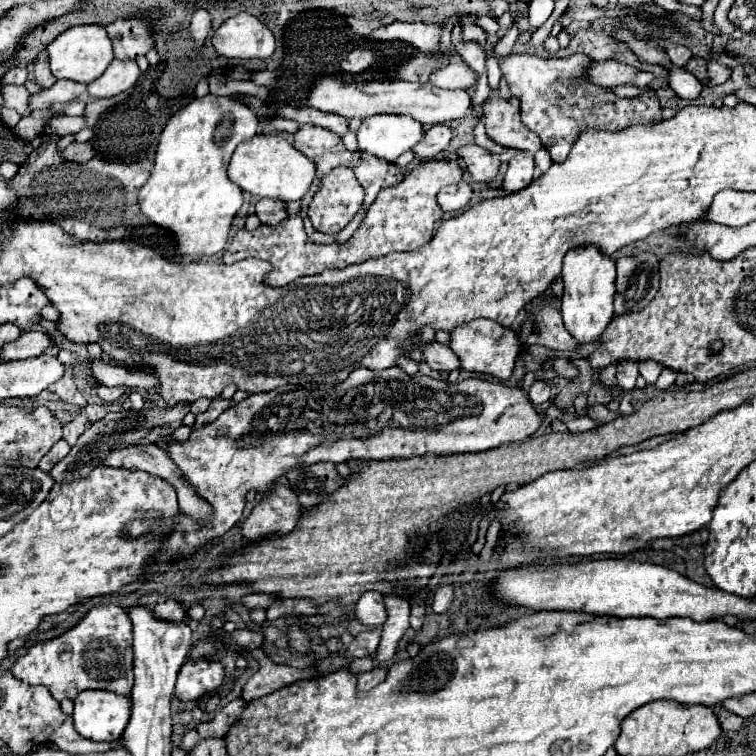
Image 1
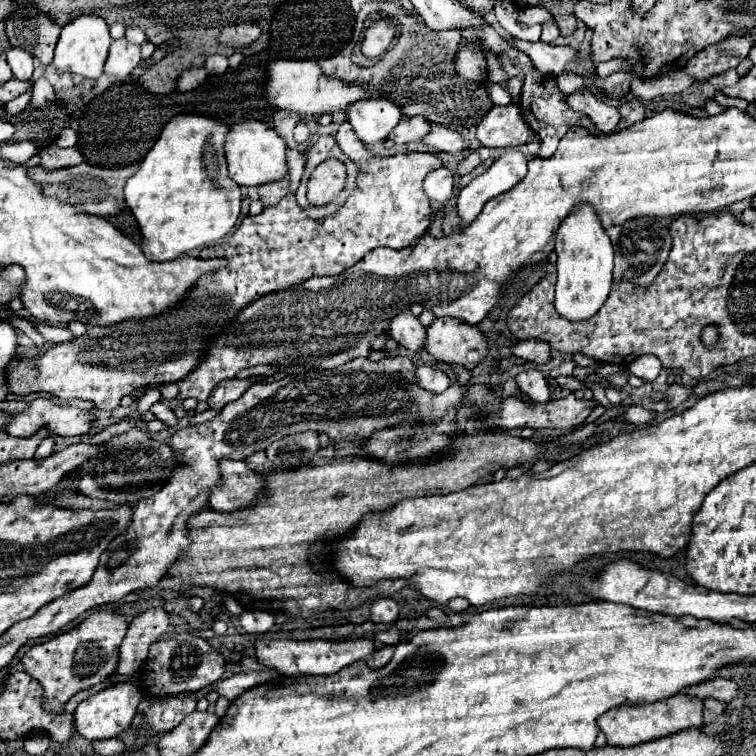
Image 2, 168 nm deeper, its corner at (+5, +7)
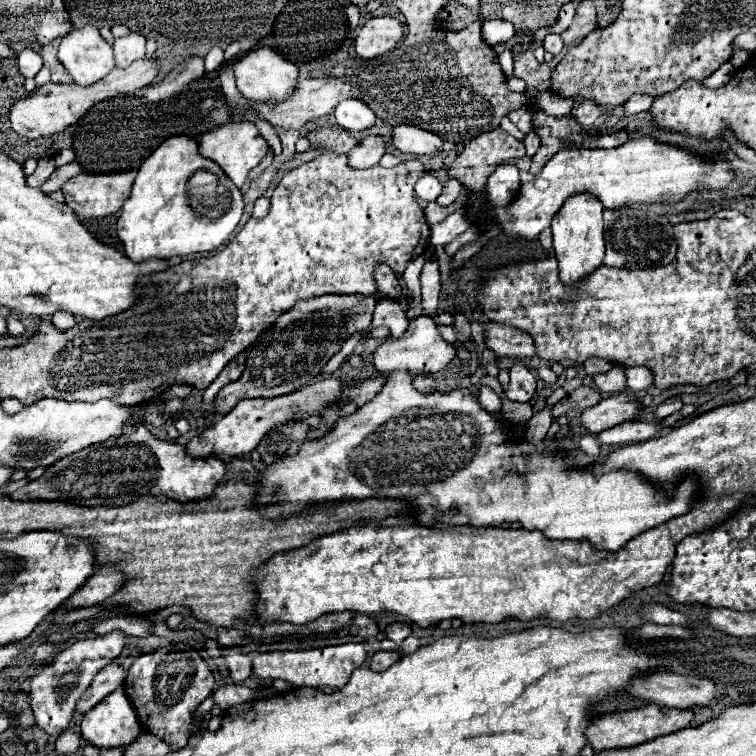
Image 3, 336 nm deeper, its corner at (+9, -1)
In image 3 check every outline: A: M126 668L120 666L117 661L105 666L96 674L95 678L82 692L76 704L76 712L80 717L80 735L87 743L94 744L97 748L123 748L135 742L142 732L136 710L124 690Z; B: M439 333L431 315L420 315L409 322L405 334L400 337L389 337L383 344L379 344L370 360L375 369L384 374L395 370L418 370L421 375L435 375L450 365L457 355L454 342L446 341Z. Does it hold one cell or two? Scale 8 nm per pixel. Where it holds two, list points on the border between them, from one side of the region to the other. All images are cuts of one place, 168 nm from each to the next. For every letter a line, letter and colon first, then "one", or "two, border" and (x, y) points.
A: two, border (123, 688), (119, 687), (109, 693), (82, 715)
B: one

